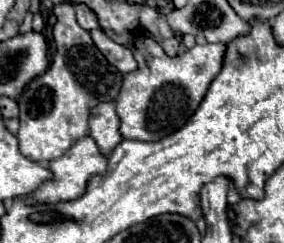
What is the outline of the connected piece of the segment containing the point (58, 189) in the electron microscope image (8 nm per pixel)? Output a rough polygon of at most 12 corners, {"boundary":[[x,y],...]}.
{"boundary":[[92,137],[50,161],[36,201],[72,201],[88,179],[104,173],[106,157]]}

